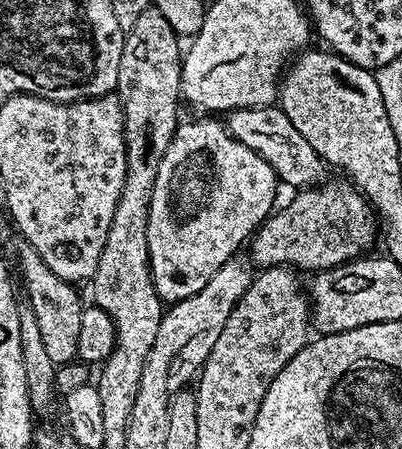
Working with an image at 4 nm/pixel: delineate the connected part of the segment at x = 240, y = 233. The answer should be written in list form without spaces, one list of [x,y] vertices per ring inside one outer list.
[[[200,118],[204,119],[196,119],[193,123],[181,122],[177,126],[174,137],[158,165],[158,177],[154,181],[154,189],[150,197],[150,209],[148,210],[148,267],[152,270],[152,284],[158,293],[158,297],[168,305],[177,303],[179,299],[194,297],[194,293],[198,293],[198,289],[203,289],[206,281],[210,281],[210,277],[214,277],[214,273],[218,269],[222,269],[222,265],[239,252],[236,250],[243,243],[245,246],[251,240],[257,227],[272,214],[277,206],[276,187],[278,188],[278,180],[274,169],[270,169],[270,165],[266,161],[262,161],[262,157],[258,157],[258,153],[254,153],[254,149],[246,149],[246,145],[242,145],[242,141],[234,138],[228,131],[227,126],[221,120],[220,123],[216,120],[219,118]]]

